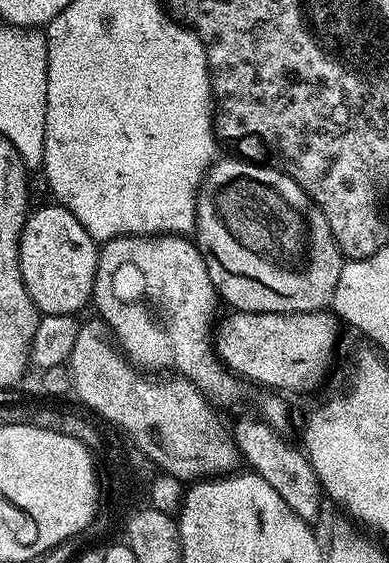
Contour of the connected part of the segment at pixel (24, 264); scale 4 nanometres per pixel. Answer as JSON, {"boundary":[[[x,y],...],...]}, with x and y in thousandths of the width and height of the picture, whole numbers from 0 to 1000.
{"boundary":[[[147,361],[126,362],[103,366],[90,378],[85,373],[57,405],[46,433],[57,501],[100,558],[123,563],[201,560],[219,542],[234,540],[242,524],[257,435],[206,403],[185,375]]]}

